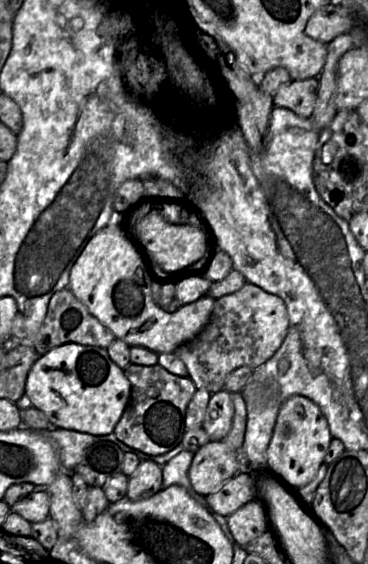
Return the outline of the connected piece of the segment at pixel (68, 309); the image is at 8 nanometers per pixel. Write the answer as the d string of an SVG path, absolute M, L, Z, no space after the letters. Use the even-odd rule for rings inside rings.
M64 288L51 297L46 316L35 337L33 348L39 356L66 343L107 349L115 339L113 333L89 313L85 305L73 295L70 289Z

